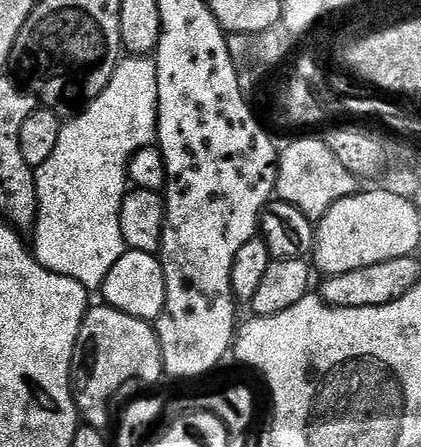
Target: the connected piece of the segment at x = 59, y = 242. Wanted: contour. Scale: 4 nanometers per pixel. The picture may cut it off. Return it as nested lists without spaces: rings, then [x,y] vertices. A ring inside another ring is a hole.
[[[145,55],[122,56],[103,95],[62,124],[54,154],[35,169],[37,223],[31,233],[31,252],[44,269],[67,275],[87,287],[101,286],[107,279],[107,271],[111,271],[127,251],[121,230],[121,208],[130,184],[129,160],[156,140],[157,62]]]

